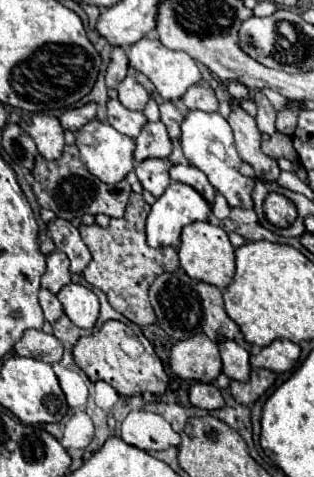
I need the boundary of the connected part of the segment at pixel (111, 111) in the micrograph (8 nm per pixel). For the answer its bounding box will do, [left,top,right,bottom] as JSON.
[107,98,147,138]

